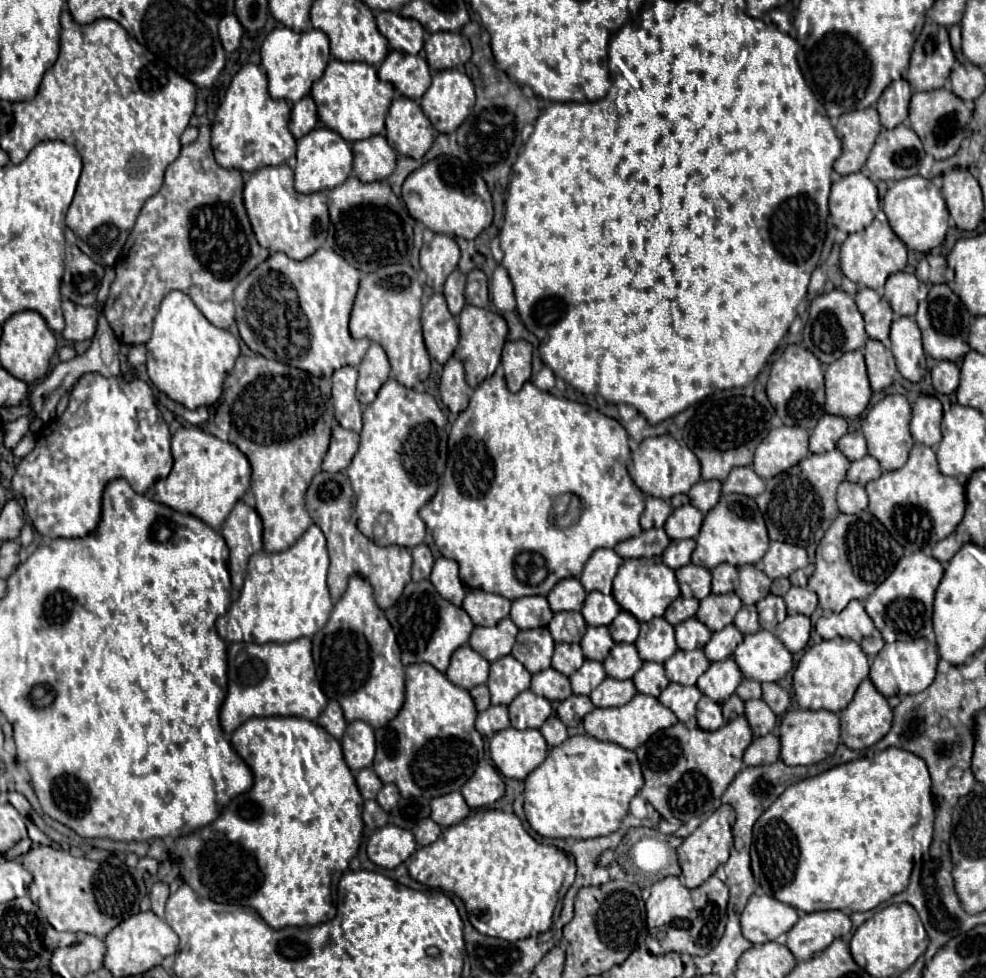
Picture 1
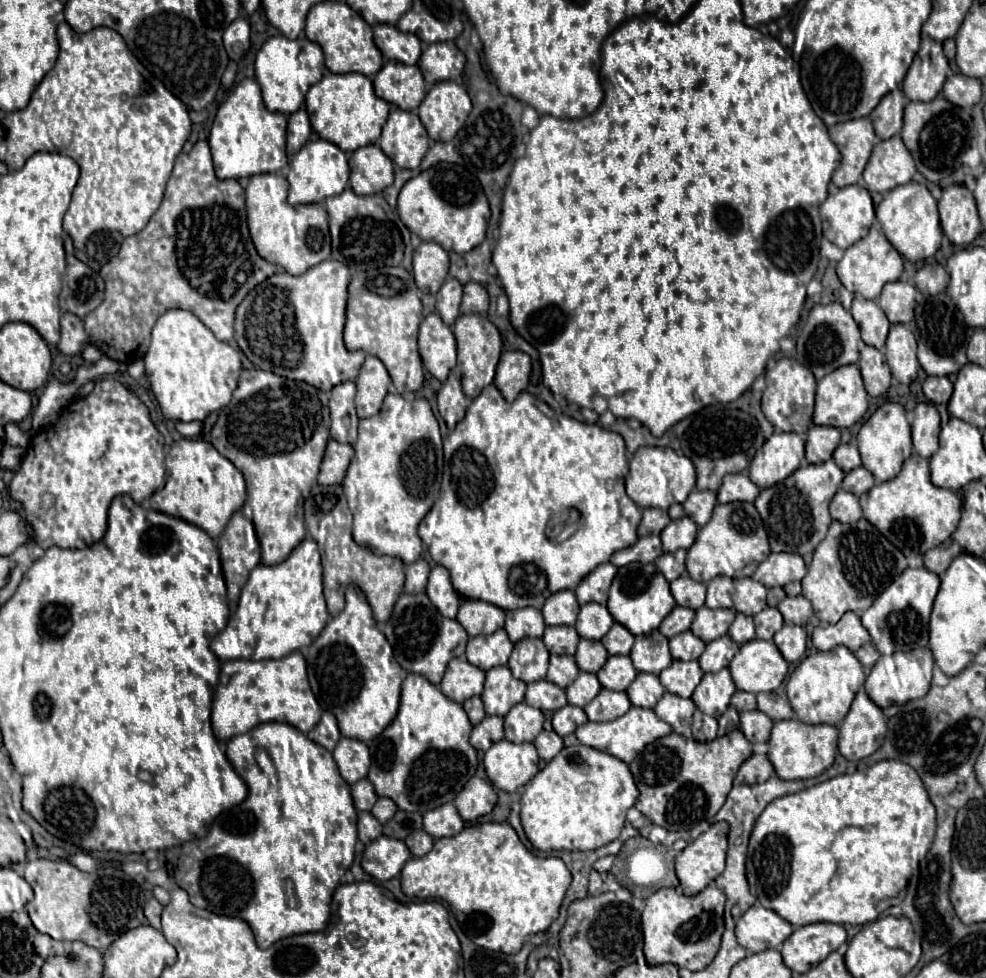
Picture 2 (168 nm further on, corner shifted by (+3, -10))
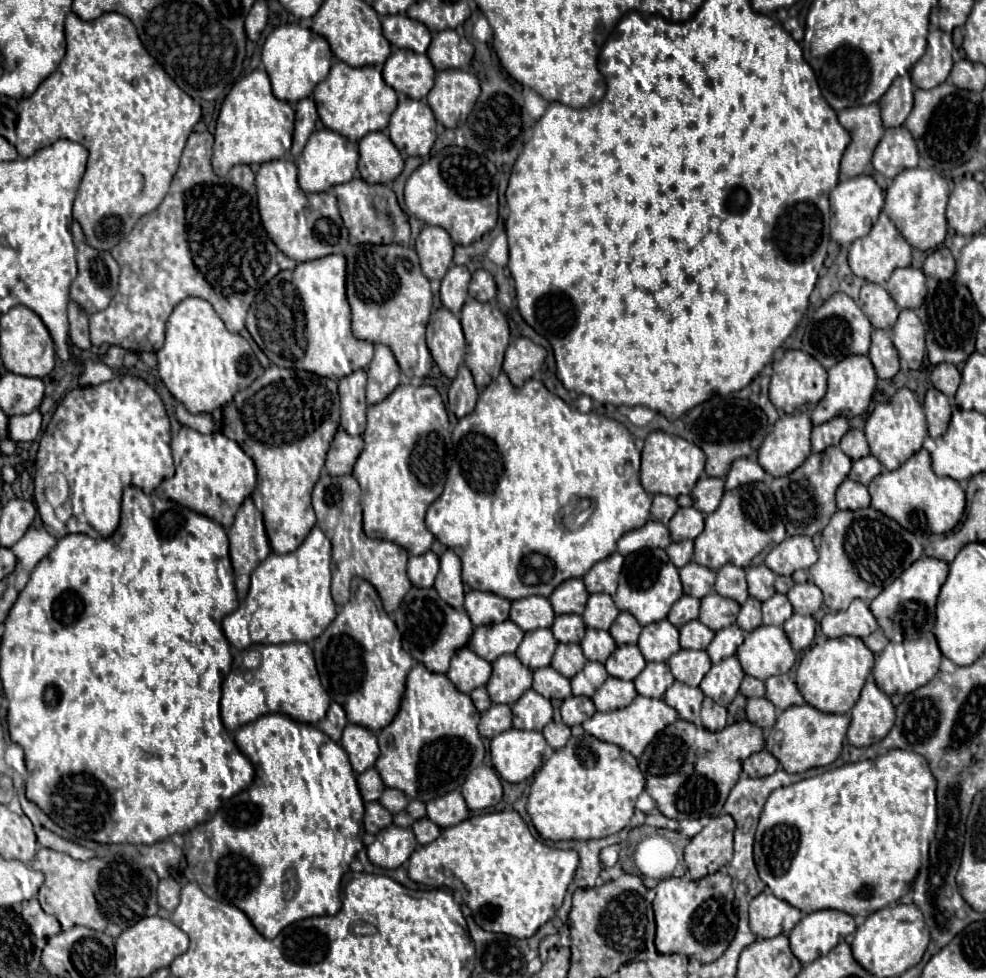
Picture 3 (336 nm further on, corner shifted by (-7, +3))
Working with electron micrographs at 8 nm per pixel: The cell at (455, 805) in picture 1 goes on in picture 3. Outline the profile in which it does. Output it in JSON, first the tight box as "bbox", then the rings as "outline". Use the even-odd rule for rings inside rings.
{"bbox":[427,790,469,828],"outline":[[[453,790],[451,794],[445,794],[443,798],[435,798],[427,802],[427,818],[435,822],[439,828],[455,826],[463,822],[469,816],[467,804],[463,802],[463,796]]]}

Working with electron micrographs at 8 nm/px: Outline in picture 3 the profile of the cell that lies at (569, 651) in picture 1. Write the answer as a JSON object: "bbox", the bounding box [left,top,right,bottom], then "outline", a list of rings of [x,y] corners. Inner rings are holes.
{"bbox":[551,644,587,678],"outline":[[[559,644],[551,660],[551,666],[565,678],[573,678],[585,666],[585,662],[587,660],[583,658],[579,644]]]}

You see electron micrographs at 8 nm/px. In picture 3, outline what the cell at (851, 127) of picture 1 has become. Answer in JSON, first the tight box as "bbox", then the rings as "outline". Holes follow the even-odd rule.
{"bbox":[837,104,885,178],"outline":[[[879,104],[855,106],[837,112],[839,122],[851,134],[851,144],[841,158],[841,172],[849,178],[863,174],[871,162],[871,154],[879,144],[885,128],[881,124]]]}

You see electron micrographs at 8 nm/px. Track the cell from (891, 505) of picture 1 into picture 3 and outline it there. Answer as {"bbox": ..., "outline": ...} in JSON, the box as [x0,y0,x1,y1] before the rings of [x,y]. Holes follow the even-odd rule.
{"bbox":[869,448,965,538],"outline":[[[925,448],[915,452],[901,468],[889,472],[883,470],[879,478],[869,484],[871,506],[895,522],[899,522],[905,530],[925,538],[931,534],[943,534],[953,530],[965,510],[965,492],[953,478],[941,478],[931,470],[931,456]]]}

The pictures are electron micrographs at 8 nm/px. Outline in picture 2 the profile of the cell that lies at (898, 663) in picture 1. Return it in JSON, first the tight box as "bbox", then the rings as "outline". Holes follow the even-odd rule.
{"bbox":[865,647,933,709],"outline":[[[919,647],[917,651],[907,653],[897,651],[893,655],[881,655],[865,681],[865,691],[881,709],[889,707],[891,703],[915,701],[927,695],[931,687],[931,669],[933,669],[933,655],[929,647]]]}

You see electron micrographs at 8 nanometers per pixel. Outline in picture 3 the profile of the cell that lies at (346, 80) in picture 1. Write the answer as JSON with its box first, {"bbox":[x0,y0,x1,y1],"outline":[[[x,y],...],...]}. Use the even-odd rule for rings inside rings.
{"bbox":[313,62,397,142],"outline":[[[335,62],[331,66],[329,76],[323,82],[319,82],[319,86],[315,86],[313,98],[321,122],[329,130],[343,134],[351,142],[361,140],[369,132],[385,130],[397,106],[395,90],[391,90],[391,86],[383,82],[383,76],[375,66],[351,68],[345,62]]]}

